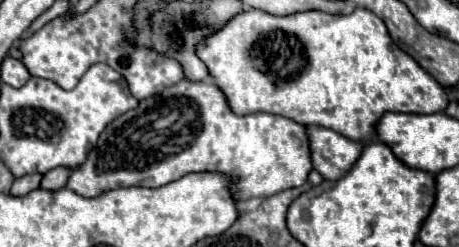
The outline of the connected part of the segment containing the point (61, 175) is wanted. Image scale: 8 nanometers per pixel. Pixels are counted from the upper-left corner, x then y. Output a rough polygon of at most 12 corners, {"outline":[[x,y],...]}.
{"outline":[[53,168],[43,180],[43,190],[61,190],[71,170]]}

